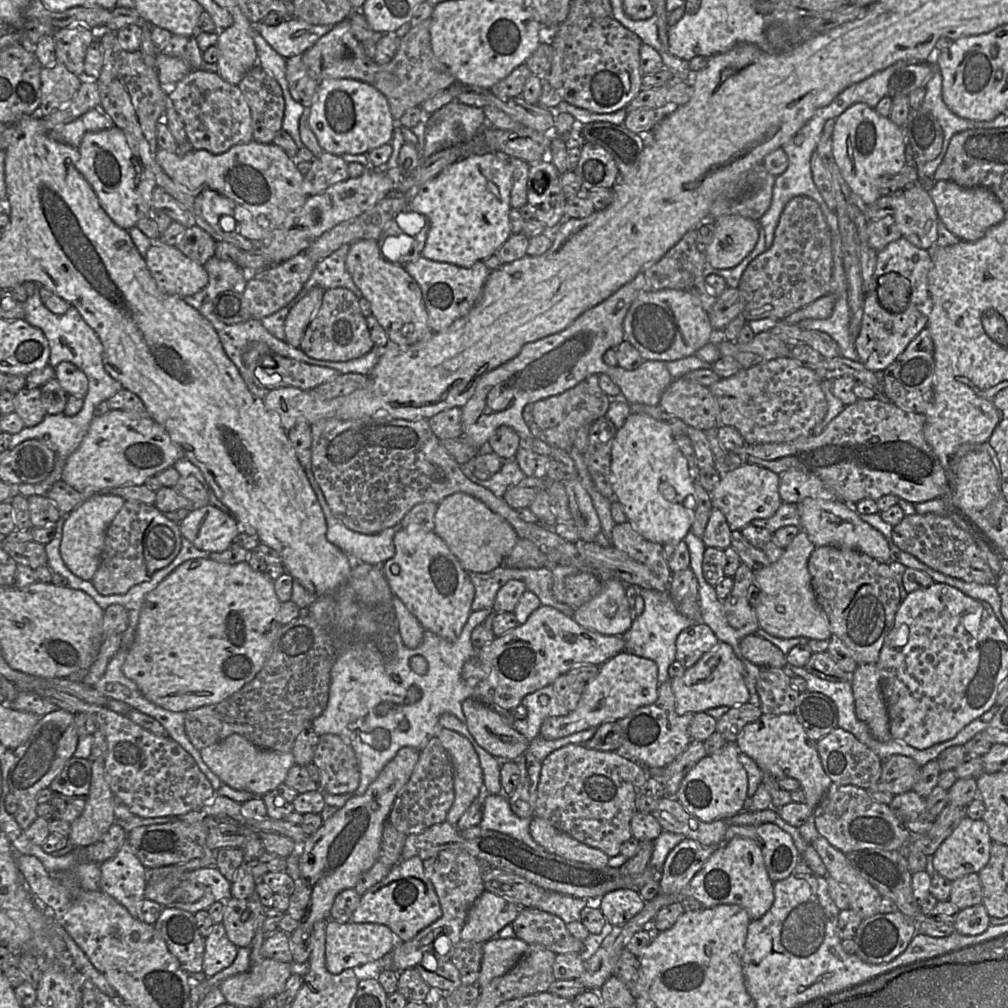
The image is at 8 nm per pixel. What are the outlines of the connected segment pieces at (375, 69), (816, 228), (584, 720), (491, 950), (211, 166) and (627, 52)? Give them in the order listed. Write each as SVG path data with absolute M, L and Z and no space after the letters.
M348 17L333 26L302 54L309 75L318 82L332 79L355 79L379 90L388 100L395 121L409 108L420 107L438 92L456 83L448 67L434 54L430 37L431 19L412 27L401 37L398 51L390 63L380 65L364 53L361 43L354 37Z
M796 196L781 213L772 246L758 255L741 276L737 287L742 299L741 315L747 322L768 317L783 320L794 311L828 294L832 273L832 237L825 216L816 201L806 196Z
M624 651L603 663L598 674L586 682L576 709L565 716L547 718L541 725L539 736L554 740L589 728L597 728L606 722L619 721L636 709L653 704L657 697L657 664Z
M492 938L483 944L480 975L476 985L483 987L507 973L526 952L528 944L514 938Z
M251 140L248 143L237 144L222 154L194 149L184 156L159 148L156 158L163 171L174 182L186 187L194 198L199 197L205 190L213 190L229 199L233 204L236 232L252 242L267 241L309 197L304 192L304 176L297 169L296 161L274 143L261 144Z
M586 16L569 27L563 58L563 99L567 103L594 113L612 113L624 108L642 90L640 48L638 35L613 17Z

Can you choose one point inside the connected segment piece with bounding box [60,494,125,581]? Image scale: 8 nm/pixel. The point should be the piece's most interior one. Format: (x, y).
(83, 538)

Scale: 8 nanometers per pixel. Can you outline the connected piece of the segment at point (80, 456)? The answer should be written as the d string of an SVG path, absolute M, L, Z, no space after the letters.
M109 410L100 417L93 417L81 444L67 458L61 480L78 491L142 485L148 477L172 467L181 458L183 458L182 450L171 440L164 428L149 415Z

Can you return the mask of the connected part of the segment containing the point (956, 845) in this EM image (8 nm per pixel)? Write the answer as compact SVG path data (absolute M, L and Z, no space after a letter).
M965 817L934 853L934 869L951 882L979 873L989 862L992 843L982 819Z

